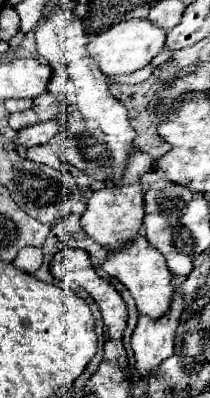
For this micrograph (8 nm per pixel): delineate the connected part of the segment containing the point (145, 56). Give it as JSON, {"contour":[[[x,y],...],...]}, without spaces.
{"contour":[[[128,19],[112,25],[108,31],[100,35],[94,35],[88,43],[88,51],[92,51],[92,59],[100,65],[100,71],[106,77],[126,75],[146,67],[152,61],[152,57],[156,57],[162,51],[164,41],[166,41],[166,31],[150,23],[150,19]]]}

